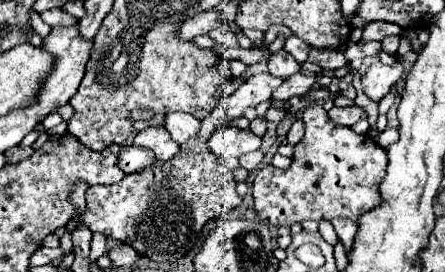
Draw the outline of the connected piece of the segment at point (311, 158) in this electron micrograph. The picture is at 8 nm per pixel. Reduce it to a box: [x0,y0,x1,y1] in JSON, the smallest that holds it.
[253,102,387,226]

